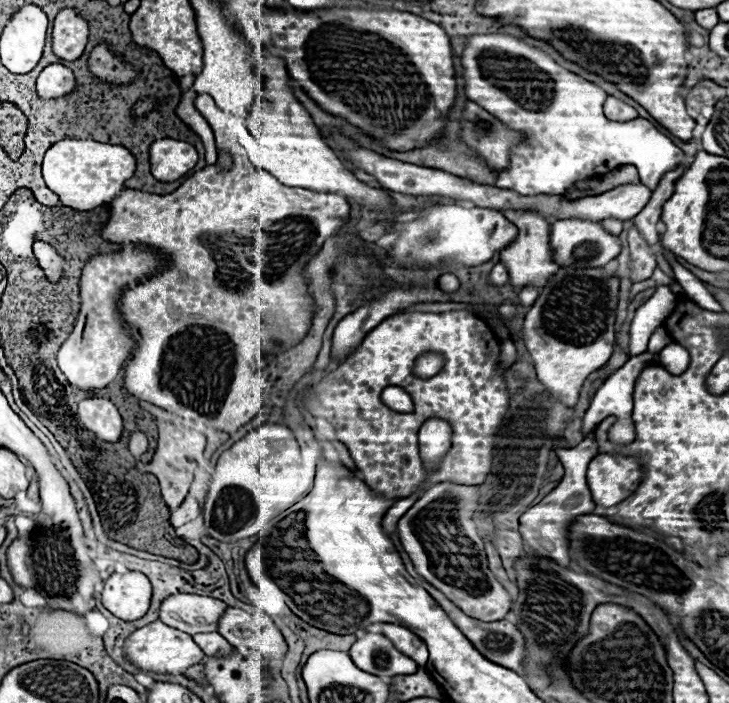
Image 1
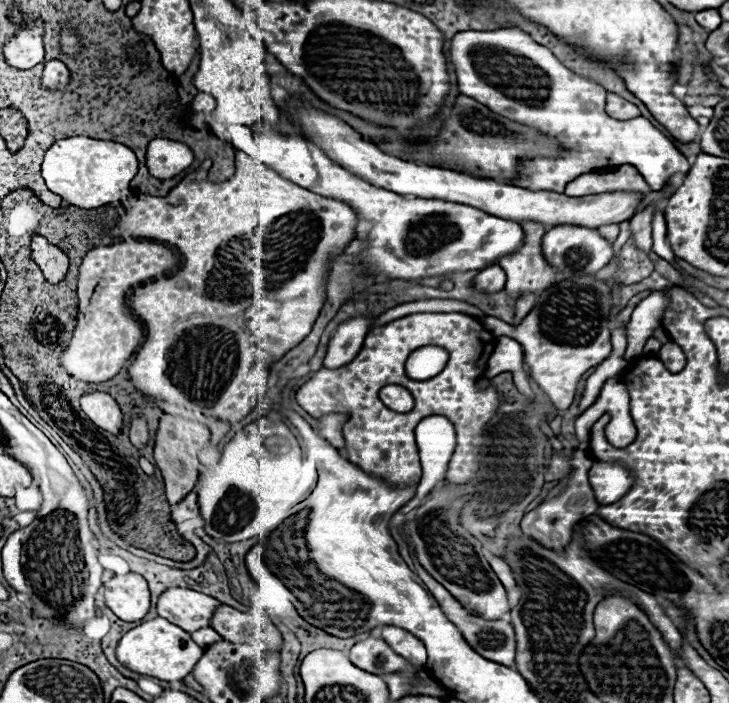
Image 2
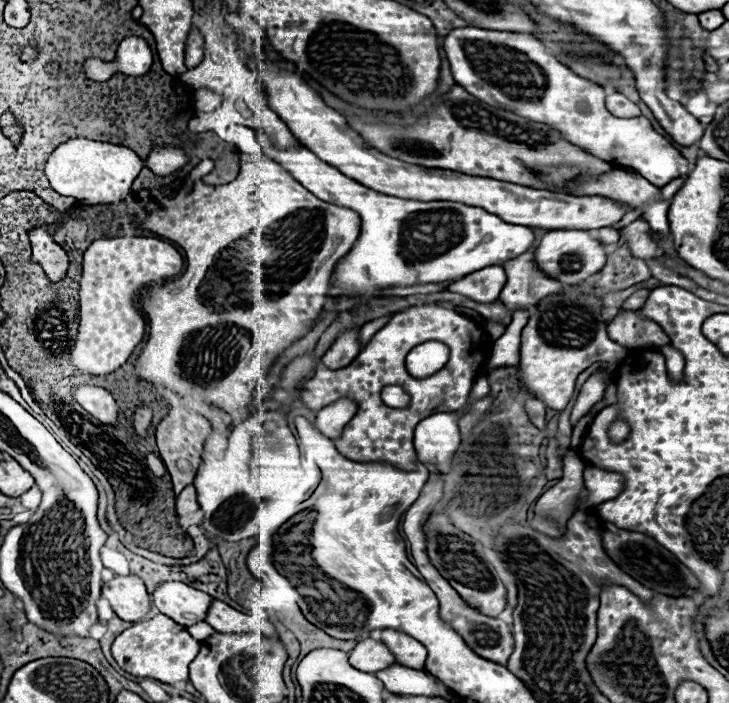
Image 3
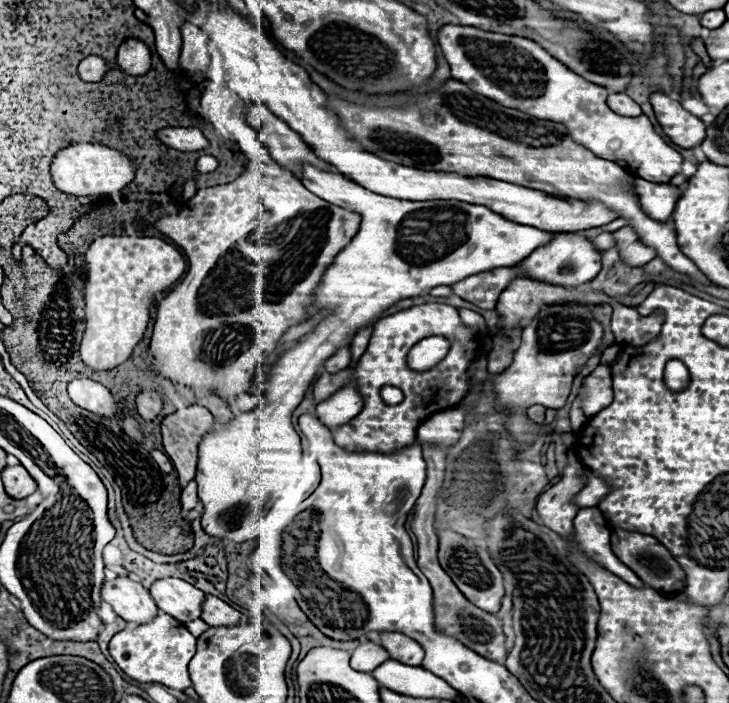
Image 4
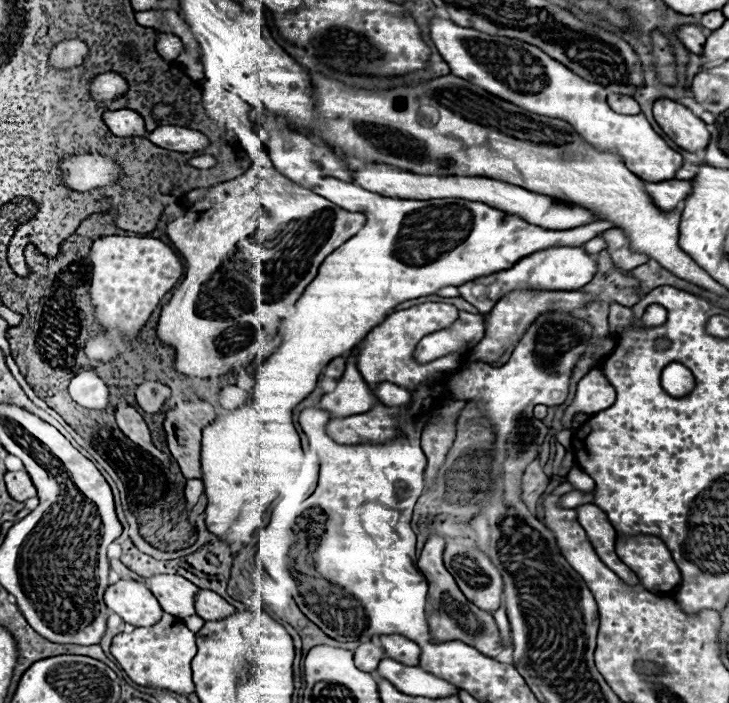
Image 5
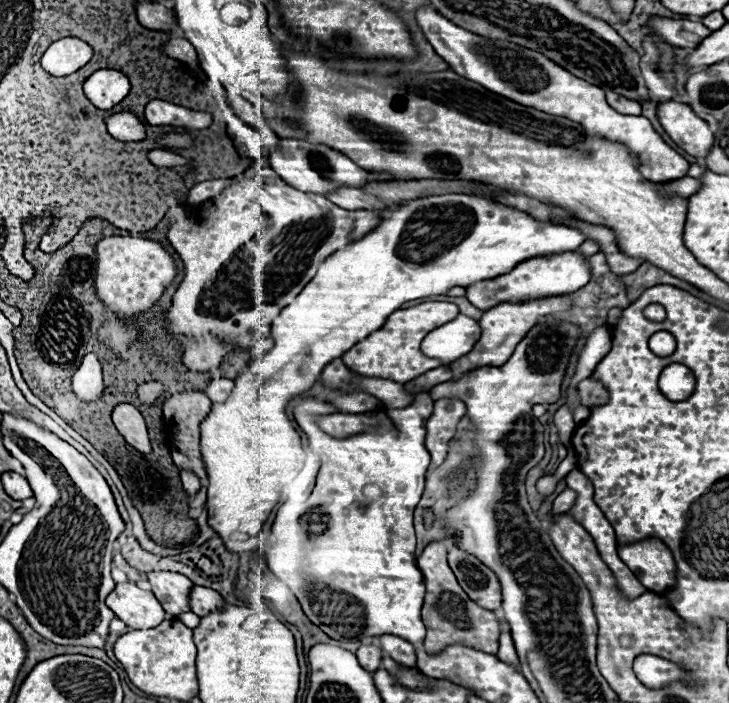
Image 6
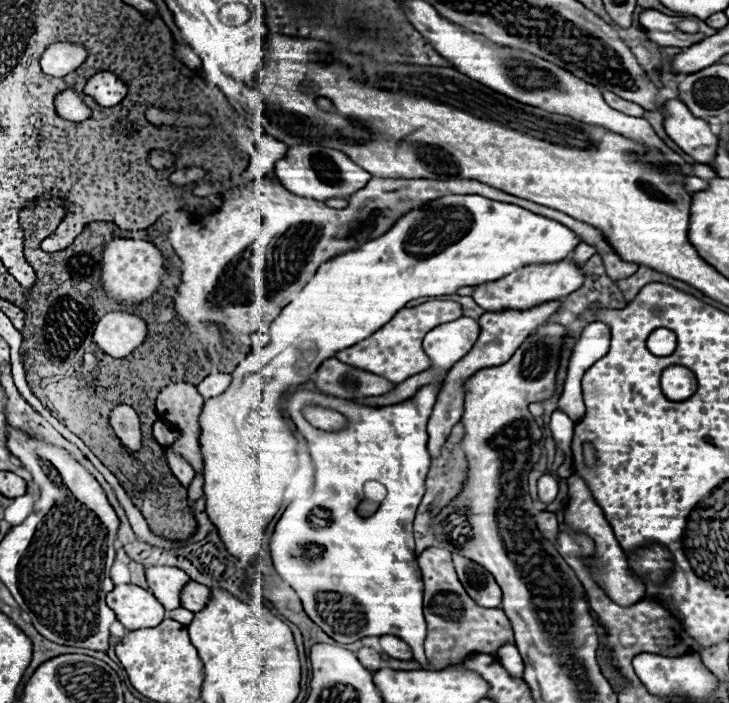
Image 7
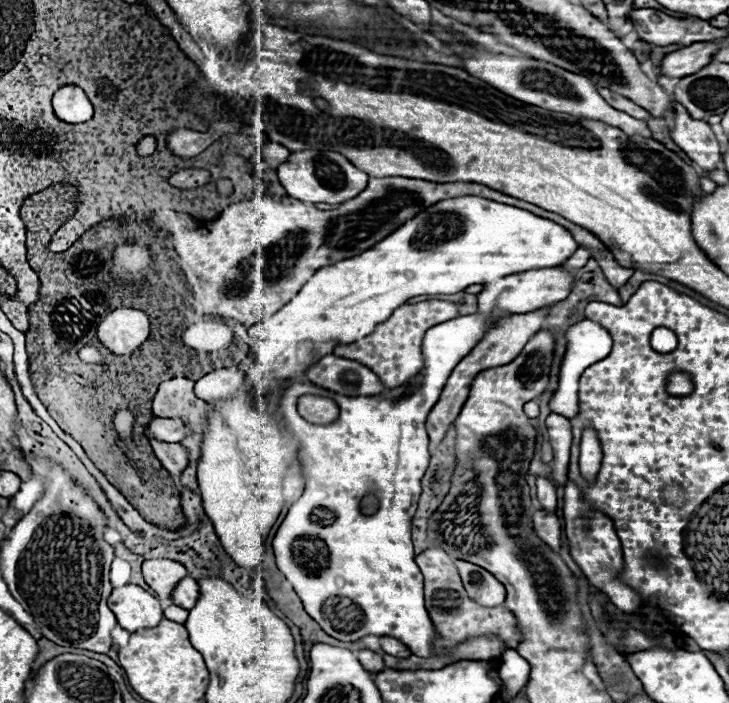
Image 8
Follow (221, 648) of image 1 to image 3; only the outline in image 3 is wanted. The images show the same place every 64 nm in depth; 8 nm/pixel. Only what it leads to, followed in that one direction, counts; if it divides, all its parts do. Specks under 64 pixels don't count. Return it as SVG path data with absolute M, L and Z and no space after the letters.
M200 622L200 624L192 626L192 628L188 628L188 632L190 632L192 638L196 638L198 642L204 642L204 640L208 640L208 638L214 634L212 626L208 626L206 622Z

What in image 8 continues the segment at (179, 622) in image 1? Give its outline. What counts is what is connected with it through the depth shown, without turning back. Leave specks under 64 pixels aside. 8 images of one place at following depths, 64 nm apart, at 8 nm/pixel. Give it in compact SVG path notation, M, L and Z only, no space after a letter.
M146 560L142 564L142 572L146 584L156 592L156 596L168 602L172 600L172 590L176 588L176 582L188 576L186 568L172 560Z

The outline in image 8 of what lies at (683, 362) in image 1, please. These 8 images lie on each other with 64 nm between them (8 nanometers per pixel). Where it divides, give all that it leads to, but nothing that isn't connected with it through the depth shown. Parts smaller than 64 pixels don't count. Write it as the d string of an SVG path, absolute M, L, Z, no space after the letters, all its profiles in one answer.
M672 372L668 376L668 394L688 396L692 392L692 378L686 372Z

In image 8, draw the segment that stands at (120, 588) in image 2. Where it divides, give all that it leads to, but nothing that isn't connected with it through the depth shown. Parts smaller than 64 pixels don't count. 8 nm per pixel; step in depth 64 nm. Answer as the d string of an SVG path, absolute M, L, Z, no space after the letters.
M136 584L114 588L108 598L108 606L116 614L118 624L128 632L158 626L164 616L160 602Z

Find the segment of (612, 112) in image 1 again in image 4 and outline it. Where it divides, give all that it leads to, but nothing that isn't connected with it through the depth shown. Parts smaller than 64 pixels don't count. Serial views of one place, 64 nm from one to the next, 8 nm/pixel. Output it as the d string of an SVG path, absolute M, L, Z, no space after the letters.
M622 92L610 94L610 96L608 96L608 106L610 106L616 114L620 114L620 116L640 116L640 114L642 114L640 106L638 106L634 100L630 100L626 94L622 94Z

